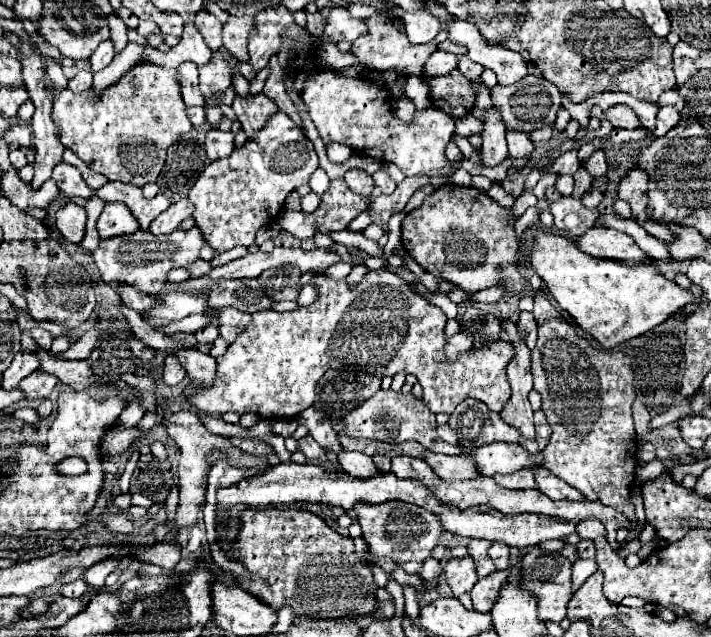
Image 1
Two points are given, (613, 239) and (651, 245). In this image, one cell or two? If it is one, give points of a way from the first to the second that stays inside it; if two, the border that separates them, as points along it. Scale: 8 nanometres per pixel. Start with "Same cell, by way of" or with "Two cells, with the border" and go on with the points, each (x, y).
Two cells, with the border (599, 226), (611, 227), (631, 235), (641, 247), (641, 250), (644, 250), (652, 258)

